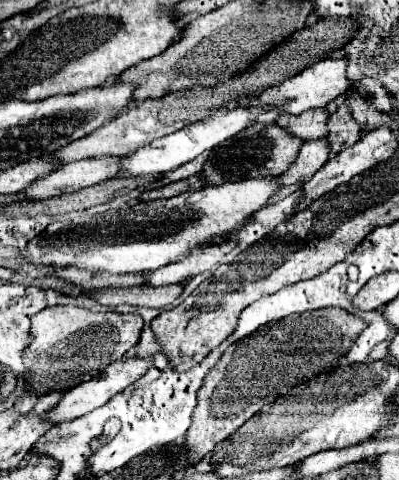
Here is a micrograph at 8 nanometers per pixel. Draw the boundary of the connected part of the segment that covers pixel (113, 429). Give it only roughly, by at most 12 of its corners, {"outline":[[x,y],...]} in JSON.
{"outline":[[109,419],[99,441],[113,439],[121,429],[119,419]]}

